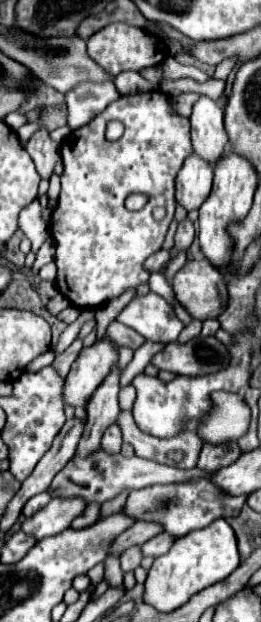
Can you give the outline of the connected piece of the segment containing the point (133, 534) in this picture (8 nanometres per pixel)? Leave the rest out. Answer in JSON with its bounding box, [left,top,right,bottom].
[109,523,161,557]

